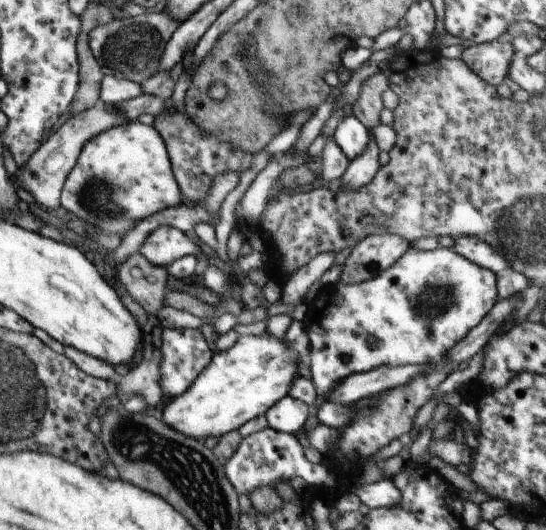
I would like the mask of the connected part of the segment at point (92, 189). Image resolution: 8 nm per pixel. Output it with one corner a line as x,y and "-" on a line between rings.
139,120
123,121
86,142
76,165
66,178
61,191
60,207
81,217
85,222
94,224
94,231
98,233
122,235
123,231
132,230
134,225
143,219
169,207
178,206
182,193
176,185
176,173
172,173
169,151
164,149
163,137
160,137
158,132
156,127
142,124

